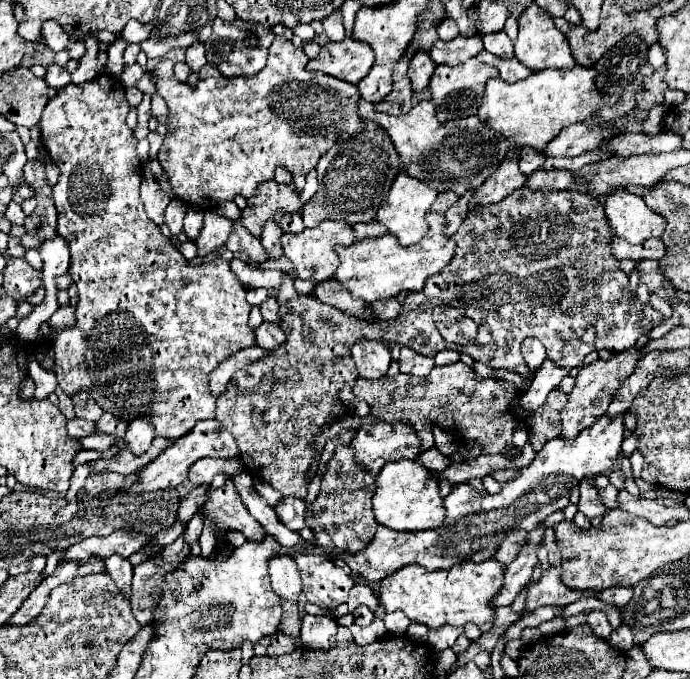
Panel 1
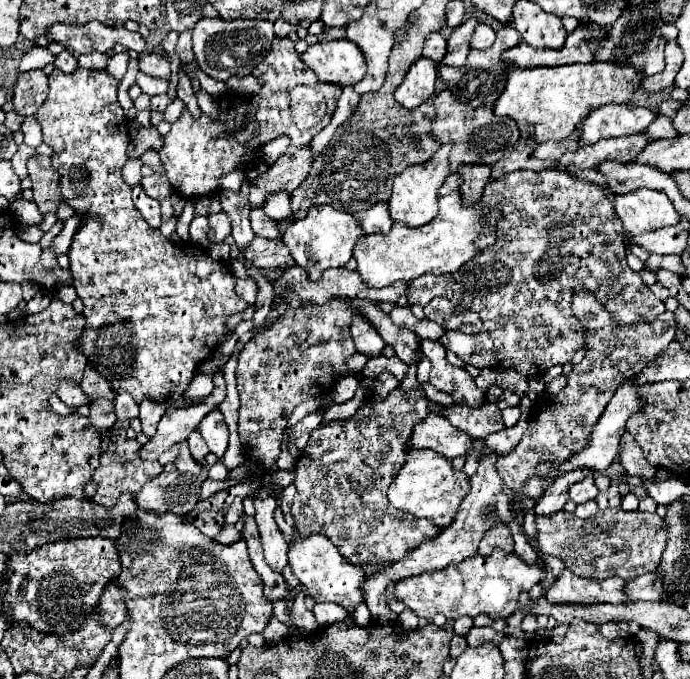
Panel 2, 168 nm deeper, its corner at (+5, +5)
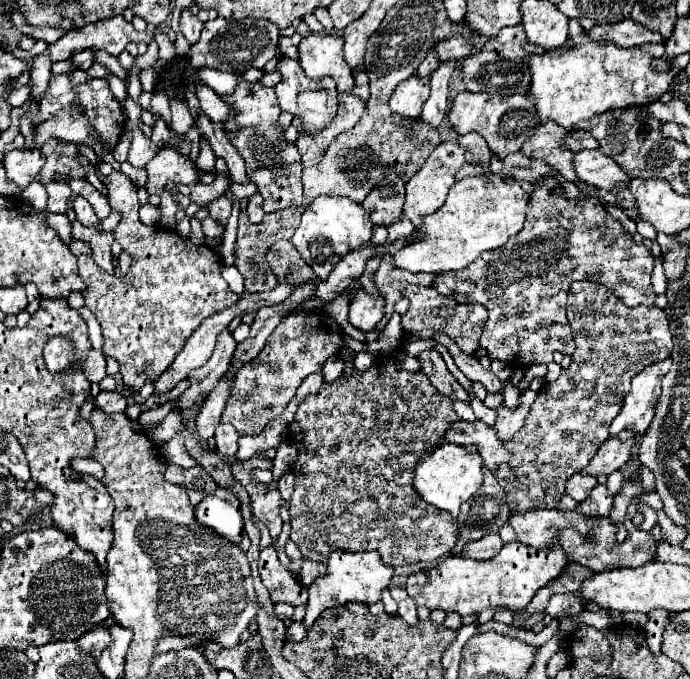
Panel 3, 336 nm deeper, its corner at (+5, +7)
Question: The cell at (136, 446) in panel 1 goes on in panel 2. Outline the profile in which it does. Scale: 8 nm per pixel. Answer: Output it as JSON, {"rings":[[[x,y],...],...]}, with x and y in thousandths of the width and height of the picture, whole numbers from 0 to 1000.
{"rings":[[[217,588],[206,591],[203,594],[203,620],[206,620],[206,638],[220,647],[223,644],[223,635],[226,635],[226,626],[229,626],[229,617],[235,617],[235,611],[241,608],[241,599],[232,596],[232,594],[223,594]]]}

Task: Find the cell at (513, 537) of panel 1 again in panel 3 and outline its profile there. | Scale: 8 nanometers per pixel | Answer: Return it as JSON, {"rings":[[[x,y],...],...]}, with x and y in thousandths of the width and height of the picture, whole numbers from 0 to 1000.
{"rings":[[[710,785],[707,791],[699,791],[693,797],[684,797],[681,803],[672,803],[672,809],[664,814],[667,820],[678,820],[678,823],[690,823],[690,826],[704,826],[716,817],[722,817],[722,811],[728,809],[728,794],[722,785]]]}

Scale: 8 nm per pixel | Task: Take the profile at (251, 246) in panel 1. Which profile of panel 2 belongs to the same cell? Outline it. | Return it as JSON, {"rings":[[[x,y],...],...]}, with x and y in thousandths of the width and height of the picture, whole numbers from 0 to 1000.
{"rings":[[[368,349],[365,358],[359,358],[359,364],[351,370],[354,381],[368,390],[368,393],[423,393],[426,381],[417,370],[417,364],[403,352],[380,352],[380,349]]]}

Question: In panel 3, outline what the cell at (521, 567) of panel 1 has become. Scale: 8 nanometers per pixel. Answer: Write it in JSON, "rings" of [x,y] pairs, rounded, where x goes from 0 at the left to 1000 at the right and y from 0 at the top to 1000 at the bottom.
{"rings":[[[913,632],[899,635],[899,641],[890,641],[887,647],[881,647],[872,661],[867,661],[864,673],[855,679],[855,688],[849,688],[843,697],[855,697],[855,700],[884,700],[887,694],[904,688],[913,673],[916,673],[916,661],[922,655],[922,641]]]}

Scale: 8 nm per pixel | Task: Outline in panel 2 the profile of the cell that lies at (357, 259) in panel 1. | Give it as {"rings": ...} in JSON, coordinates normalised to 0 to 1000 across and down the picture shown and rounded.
{"rings":[[[658,281],[658,284],[635,293],[635,320],[626,323],[623,328],[617,328],[614,334],[591,337],[583,328],[571,328],[562,346],[525,346],[516,355],[513,370],[510,370],[510,376],[519,387],[516,399],[533,423],[562,423],[562,420],[571,420],[577,414],[594,414],[594,411],[609,408],[614,402],[626,402],[626,405],[658,402],[667,390],[672,390],[678,381],[684,381],[693,370],[699,370],[699,367],[704,367],[707,361],[716,358],[716,328],[719,328],[719,323],[722,323],[722,308],[713,308],[710,317],[696,323],[693,302],[672,308],[667,302],[664,281]]]}

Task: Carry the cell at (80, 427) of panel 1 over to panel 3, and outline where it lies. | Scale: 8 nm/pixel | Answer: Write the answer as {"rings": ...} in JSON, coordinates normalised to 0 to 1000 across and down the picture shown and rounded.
{"rings":[[[145,576],[139,585],[139,596],[151,608],[168,608],[168,605],[183,605],[183,585],[177,579],[162,579],[162,576]]]}

